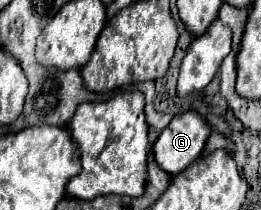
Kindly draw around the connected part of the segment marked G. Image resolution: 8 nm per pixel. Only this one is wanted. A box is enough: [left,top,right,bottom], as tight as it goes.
[152,112,210,176]

